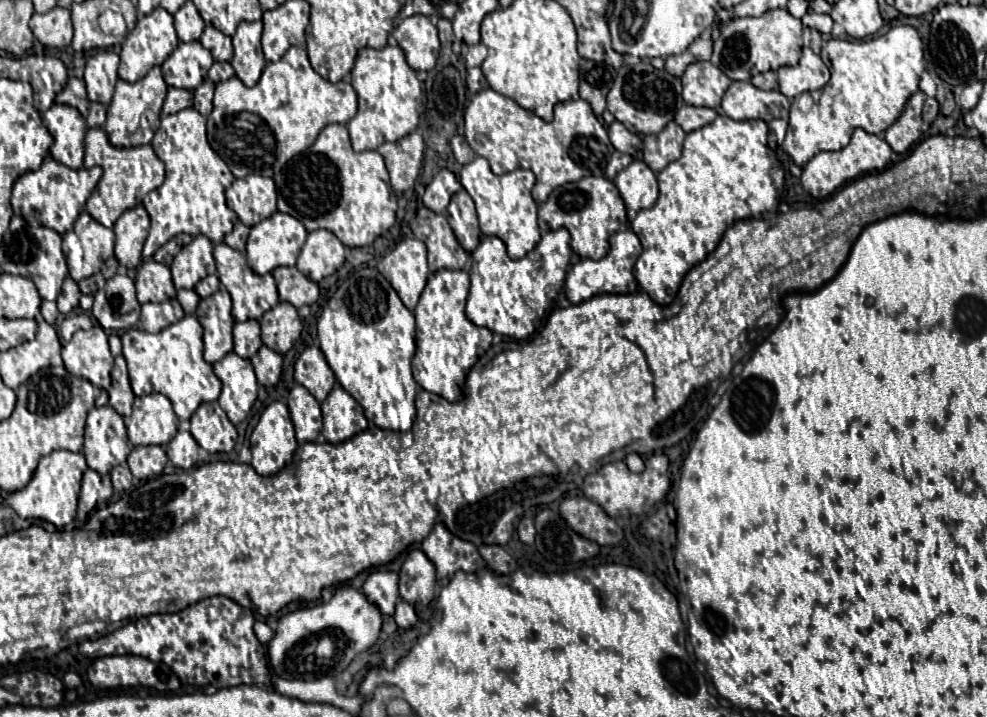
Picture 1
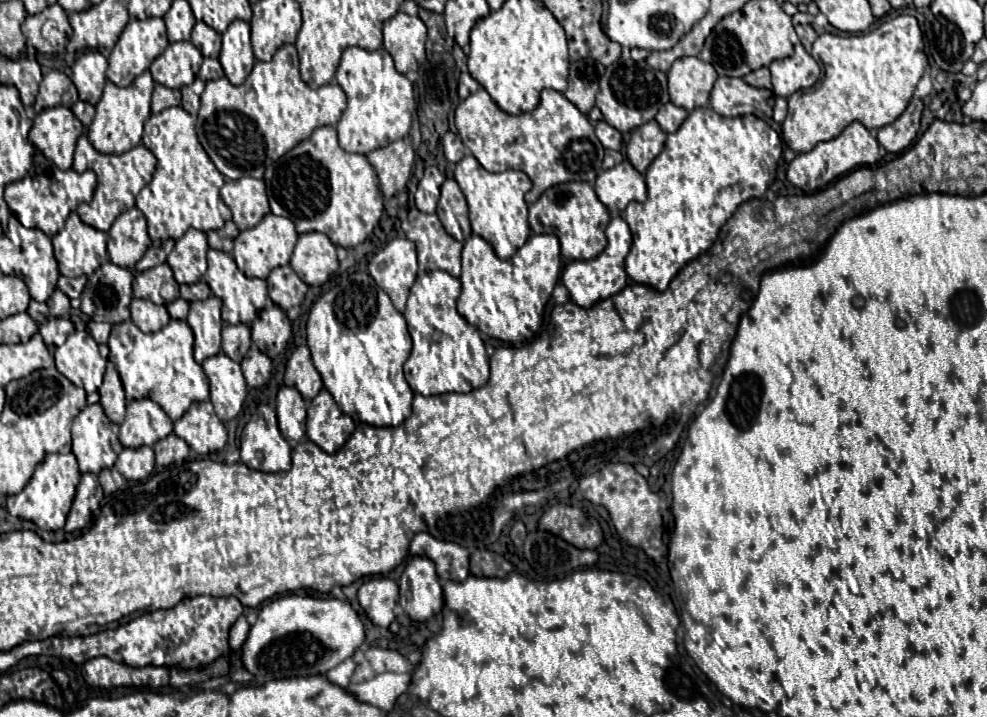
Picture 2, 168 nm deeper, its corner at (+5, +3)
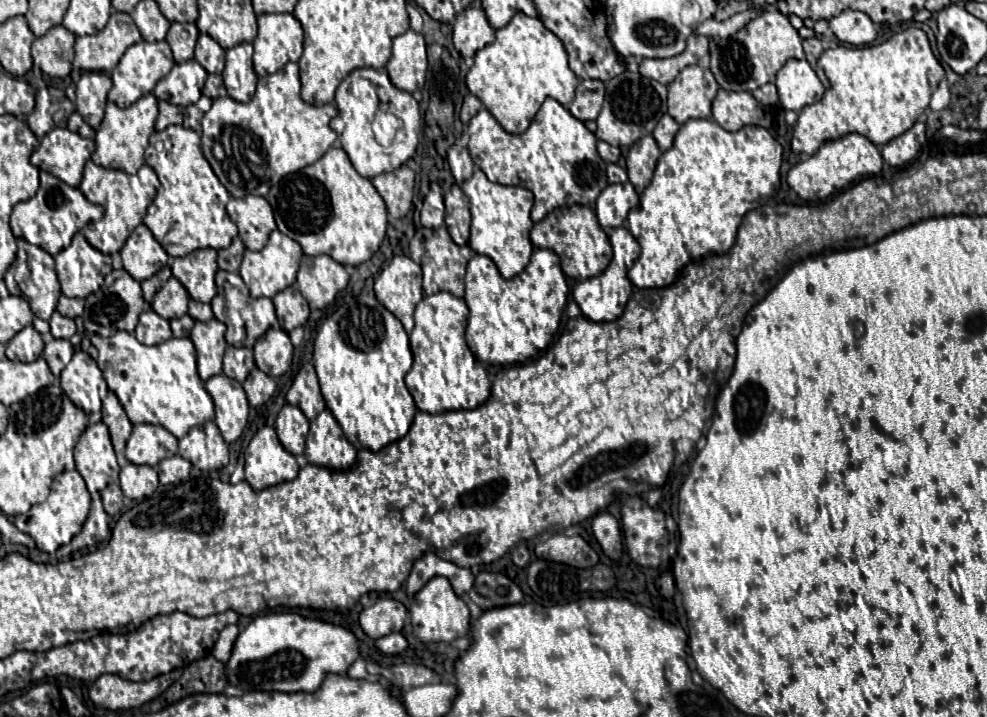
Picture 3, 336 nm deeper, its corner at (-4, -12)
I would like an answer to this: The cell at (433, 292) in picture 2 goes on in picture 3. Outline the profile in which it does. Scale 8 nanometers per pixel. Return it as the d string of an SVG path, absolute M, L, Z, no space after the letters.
M452 293L426 295L414 313L416 325L410 333L410 349L414 365L406 375L406 387L420 411L444 413L460 409L476 409L490 397L490 381L484 365L466 345L464 331L468 323L468 305Z

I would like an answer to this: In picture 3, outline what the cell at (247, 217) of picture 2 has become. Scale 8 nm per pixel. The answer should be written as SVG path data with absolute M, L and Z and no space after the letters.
M246 195L242 199L232 197L226 205L228 217L236 223L240 231L240 239L244 241L246 249L260 251L268 235L276 229L272 209L264 197L258 195Z

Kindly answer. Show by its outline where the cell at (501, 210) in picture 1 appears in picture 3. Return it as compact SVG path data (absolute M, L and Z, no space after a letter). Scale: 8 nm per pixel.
M478 167L474 175L462 183L462 191L470 201L470 213L472 213L468 245L476 253L490 257L504 279L512 279L528 265L532 255L532 243L528 239L528 231L532 229L530 209L534 203L534 195L526 187L492 183Z

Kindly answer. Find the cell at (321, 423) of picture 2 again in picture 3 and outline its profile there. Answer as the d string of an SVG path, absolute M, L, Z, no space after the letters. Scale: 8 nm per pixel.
M326 409L322 411L312 423L310 423L310 433L306 437L306 449L304 457L312 465L322 465L322 467L352 467L356 461L358 449L344 439L344 433L332 413Z

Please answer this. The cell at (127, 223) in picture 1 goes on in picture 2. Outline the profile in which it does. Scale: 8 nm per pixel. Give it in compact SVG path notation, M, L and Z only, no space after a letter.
M139 208L123 212L107 232L107 252L113 264L123 268L135 268L151 240L147 234L147 220Z

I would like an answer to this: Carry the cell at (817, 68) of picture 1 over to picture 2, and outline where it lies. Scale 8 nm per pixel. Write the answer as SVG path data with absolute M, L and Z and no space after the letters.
M801 44L795 46L795 54L783 60L775 60L771 66L771 80L773 80L773 92L775 96L787 98L797 90L811 88L819 76L821 68L817 60L805 52Z

